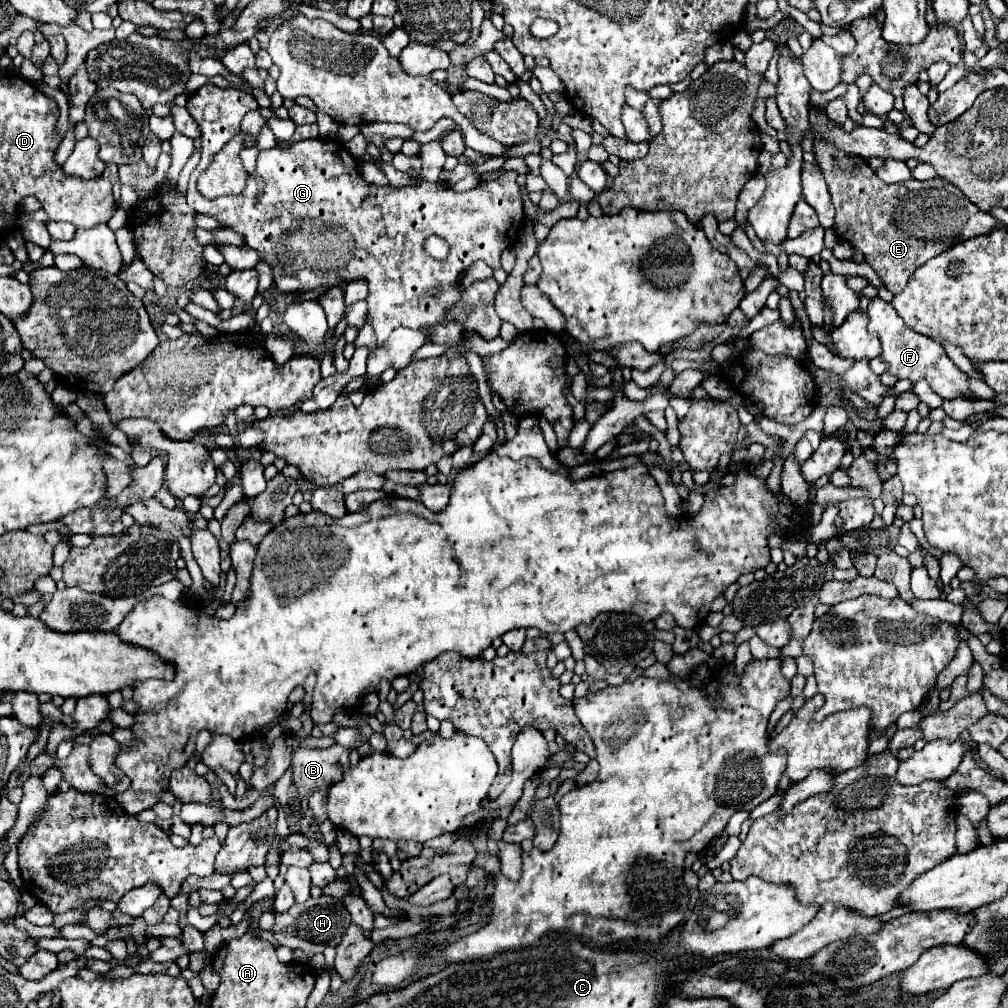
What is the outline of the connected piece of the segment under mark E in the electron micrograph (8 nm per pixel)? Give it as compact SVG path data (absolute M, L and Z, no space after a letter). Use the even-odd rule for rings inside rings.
M813 131L803 135L813 141L813 155L831 191L837 209L833 225L837 237L865 255L865 263L873 267L893 295L901 293L915 269L931 257L941 255L961 241L993 231L993 217L979 211L949 181L935 177L929 181L909 179L887 185L863 157L839 151L831 141L815 137Z

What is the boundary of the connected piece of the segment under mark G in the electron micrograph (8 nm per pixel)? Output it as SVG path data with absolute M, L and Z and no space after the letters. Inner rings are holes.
M203 85L197 93L193 93L187 101L187 111L191 117L197 121L201 129L201 161L197 169L191 173L189 179L189 189L187 189L187 203L197 211L207 217L213 217L219 221L221 229L231 229L239 235L243 235L245 245L255 249L265 261L271 271L273 271L273 283L279 293L303 293L303 291L317 291L321 285L323 287L343 287L341 283L351 283L351 281L365 281L369 287L367 295L367 323L373 327L377 345L383 347L387 337L391 335L393 329L397 327L409 327L409 329L425 329L429 333L431 343L447 345L453 347L461 341L463 337L463 325L457 319L449 319L451 307L461 301L463 289L459 285L461 273L477 259L483 259L489 267L501 267L499 257L501 251L513 241L511 231L515 227L515 217L517 217L517 233L519 233L519 223L523 225L523 201L519 199L519 185L517 185L517 173L515 171L505 171L499 179L495 181L481 181L477 187L469 191L455 191L449 185L439 185L431 181L417 181L417 185L407 185L407 187L379 187L369 181L365 181L357 169L355 159L349 155L343 143L333 141L333 139L307 139L293 143L285 149L273 147L273 149L261 149L257 157L257 175L263 179L263 189L257 189L255 177L251 175L247 179L247 185L243 193L239 195L225 195L219 199L205 199L199 195L195 181L201 175L201 171L207 169L207 165L213 159L213 153L217 153L231 137L241 135L241 119L245 113L251 109L257 109L257 101L249 91L241 89L221 89L215 85ZM303 217L315 217L315 221L335 221L335 225L343 225L351 237L355 237L355 253L351 253L351 261L343 261L343 265L319 265L319 269L291 269L287 261L283 261L283 237L281 233L287 233L293 229L295 221L303 221ZM427 235L439 235L443 237L451 253L445 261L435 261L423 253L423 241Z

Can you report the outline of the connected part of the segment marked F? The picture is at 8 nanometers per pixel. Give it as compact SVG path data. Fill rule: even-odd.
M879 297L871 299L867 315L869 315L869 325L867 325L869 333L877 335L881 341L883 351L879 359L889 365L889 371L893 371L897 379L909 379L913 385L919 379L925 379L929 387L943 399L959 399L959 397L967 399L971 395L969 377L963 371L959 371L959 367L947 357L945 349L939 343L931 341L929 337L919 335L913 329L909 329L889 303L881 301Z

